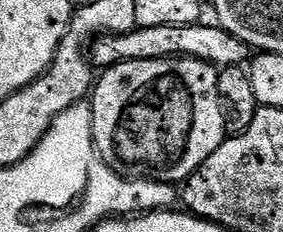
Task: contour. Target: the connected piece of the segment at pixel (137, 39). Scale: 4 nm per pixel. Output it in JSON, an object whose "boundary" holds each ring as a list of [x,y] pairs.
{"boundary":[[[218,24],[203,26],[166,26],[165,28],[145,28],[144,26],[124,34],[101,34],[89,47],[91,65],[95,68],[116,66],[133,60],[157,60],[158,58],[200,58],[216,68],[243,66],[249,58],[249,48],[237,36]]]}

